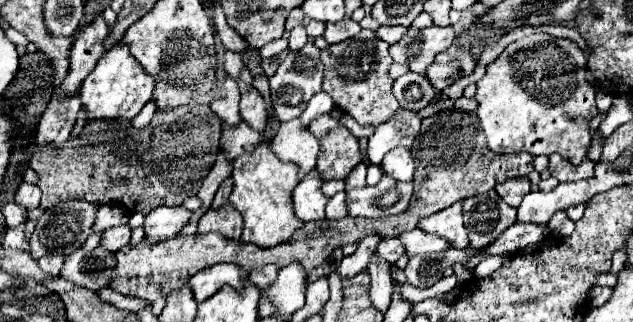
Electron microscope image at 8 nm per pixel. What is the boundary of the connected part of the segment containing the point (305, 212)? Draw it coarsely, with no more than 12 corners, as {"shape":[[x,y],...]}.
{"shape":[[320,172],[294,188],[294,210],[304,222],[324,220]]}

